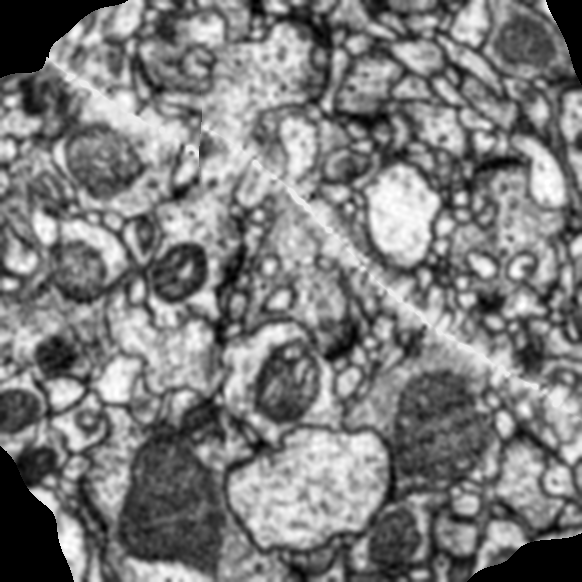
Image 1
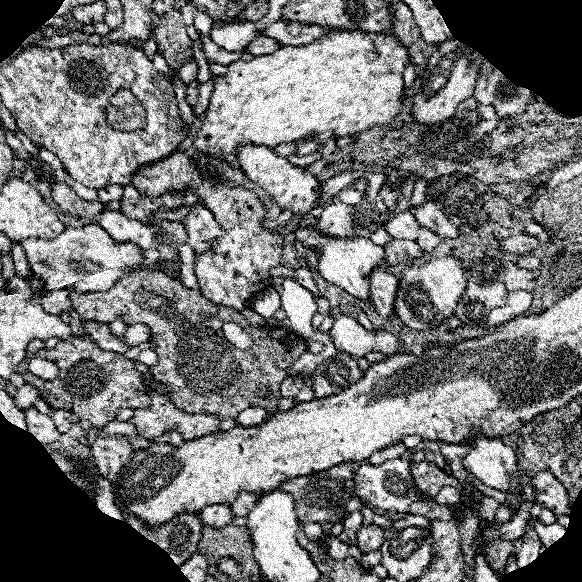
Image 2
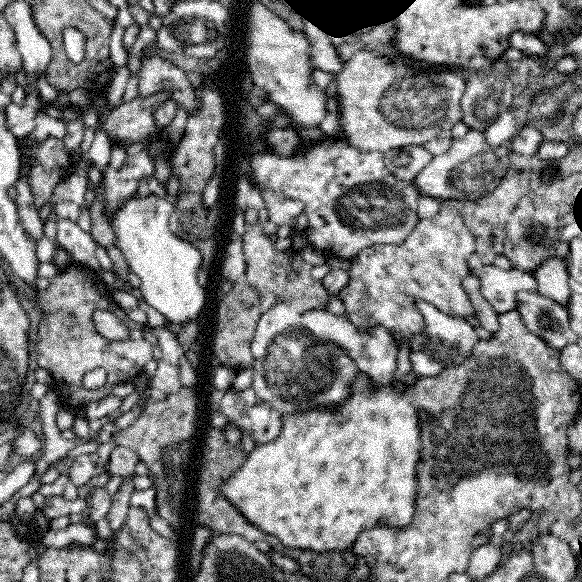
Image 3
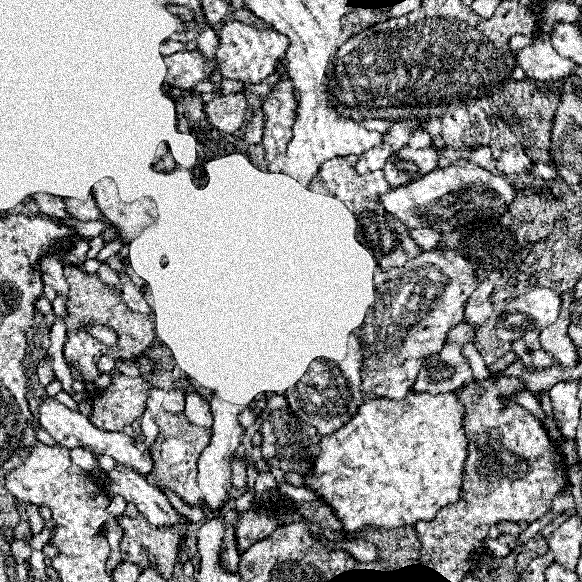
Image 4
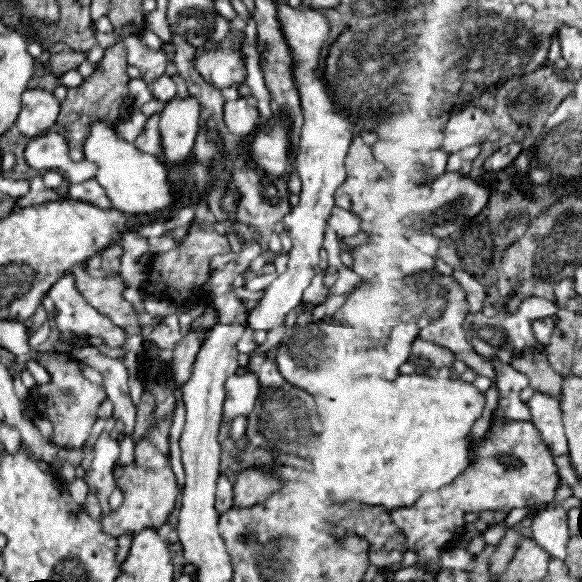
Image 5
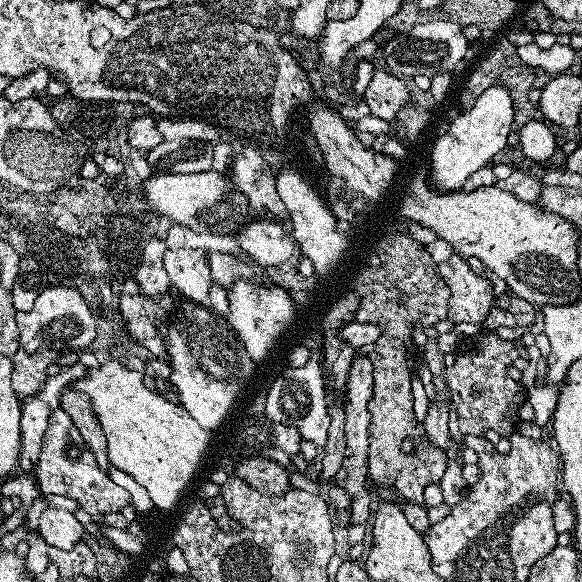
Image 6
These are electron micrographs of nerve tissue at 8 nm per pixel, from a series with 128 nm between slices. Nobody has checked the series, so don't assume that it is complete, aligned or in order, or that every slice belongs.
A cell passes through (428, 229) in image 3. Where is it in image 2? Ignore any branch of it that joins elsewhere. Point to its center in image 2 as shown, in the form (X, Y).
(294, 189)

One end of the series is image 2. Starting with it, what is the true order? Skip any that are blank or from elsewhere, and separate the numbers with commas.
2, 6, 5, 4, 3, 1

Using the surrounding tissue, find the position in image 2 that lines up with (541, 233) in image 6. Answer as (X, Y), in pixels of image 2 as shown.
(160, 510)

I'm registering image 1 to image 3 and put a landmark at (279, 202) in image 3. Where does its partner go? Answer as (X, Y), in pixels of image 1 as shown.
(252, 193)

